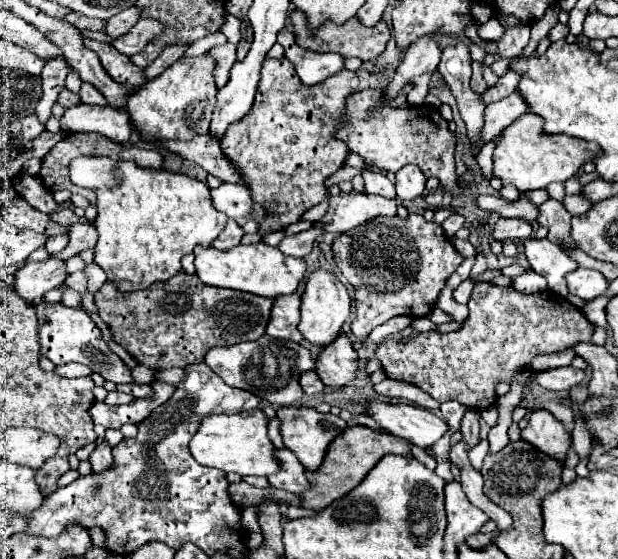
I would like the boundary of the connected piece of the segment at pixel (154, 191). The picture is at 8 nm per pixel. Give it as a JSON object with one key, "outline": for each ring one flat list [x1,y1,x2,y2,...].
{"outline":[[76,157,70,161,70,181,78,187,92,189,98,197,94,227,100,233,100,239,96,243,94,263,100,265,106,277,122,291,140,291,156,281,166,281,176,275,182,269,180,259,192,253,196,245,208,247,228,219,212,207,206,183,168,169,142,169,134,161,112,161,108,157]]}

